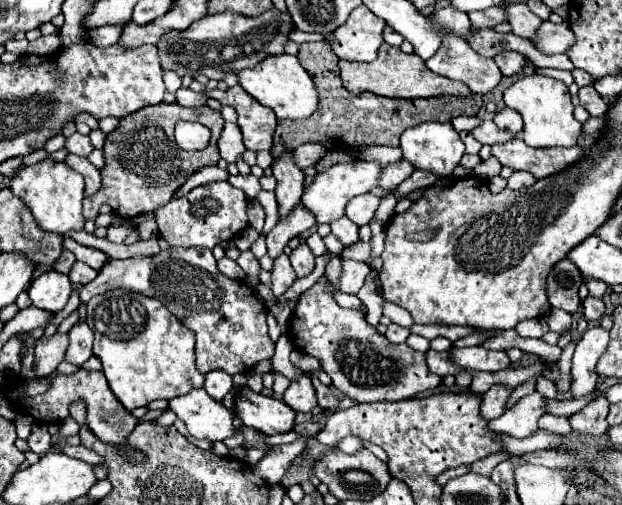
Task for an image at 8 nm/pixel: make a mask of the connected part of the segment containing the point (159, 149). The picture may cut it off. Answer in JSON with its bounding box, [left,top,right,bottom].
[83,103,223,219]

